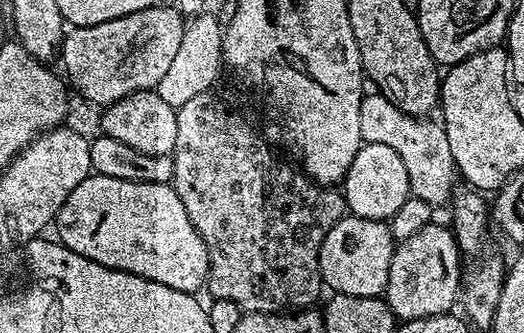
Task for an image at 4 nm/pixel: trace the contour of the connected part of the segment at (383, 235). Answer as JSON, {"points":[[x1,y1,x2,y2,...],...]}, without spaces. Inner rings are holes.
{"points":[[345,216,326,232,320,249,320,277,329,291,363,298,381,297,390,276,390,260,394,249,392,227,387,221]]}

